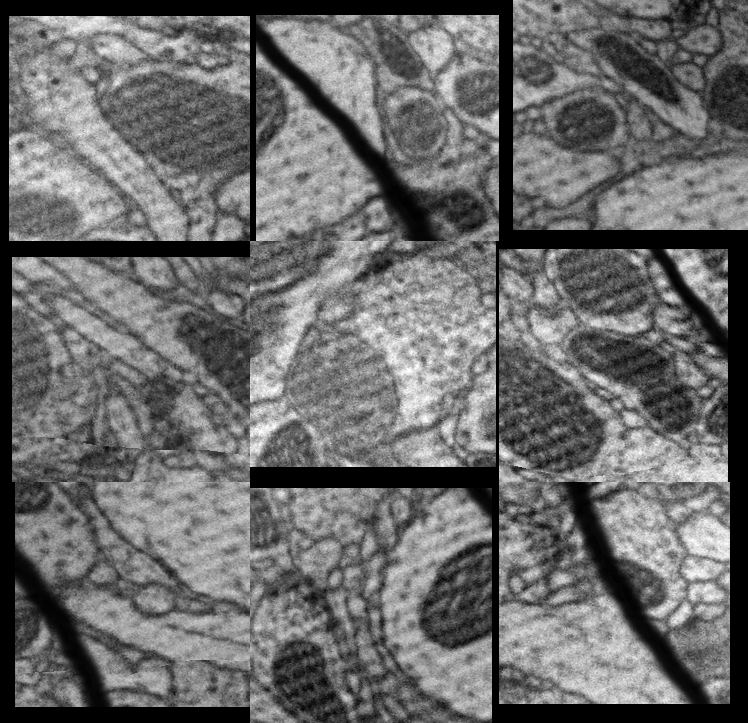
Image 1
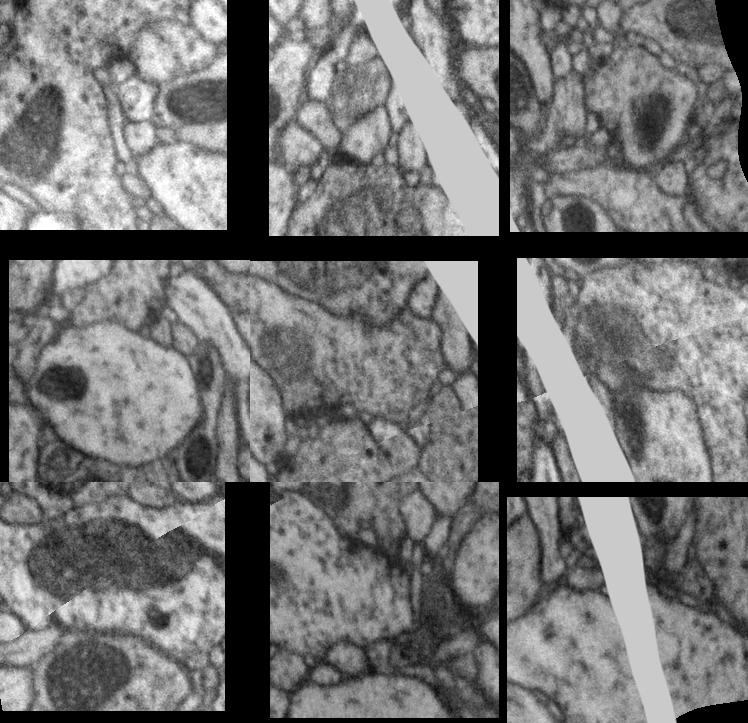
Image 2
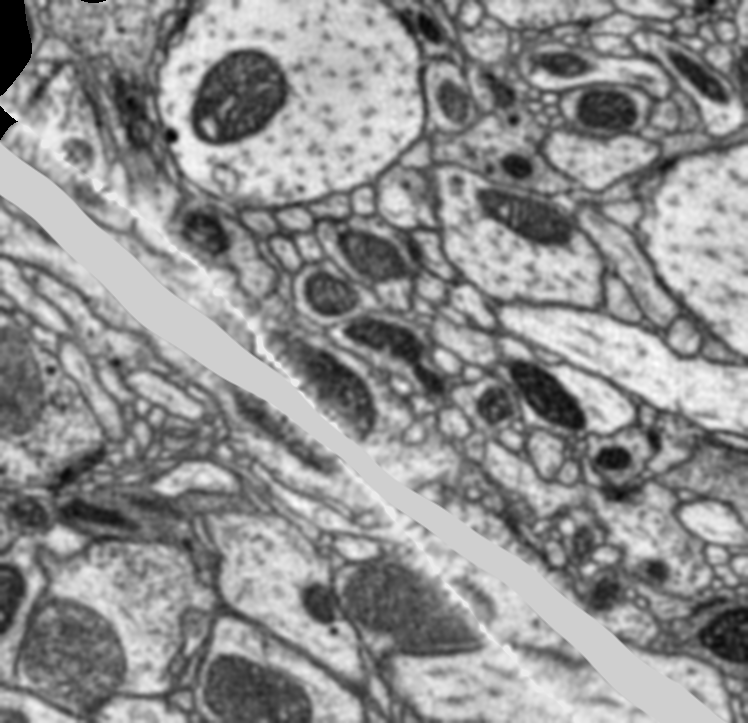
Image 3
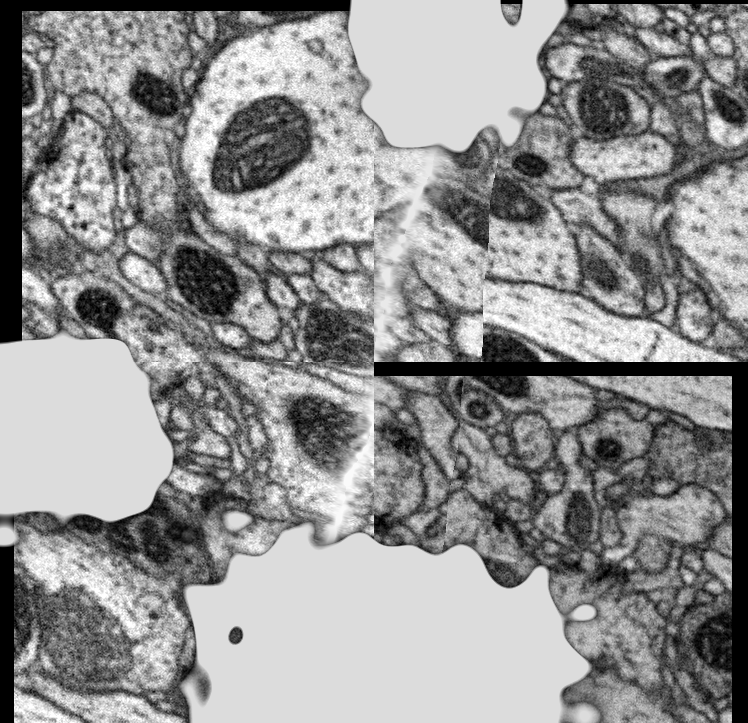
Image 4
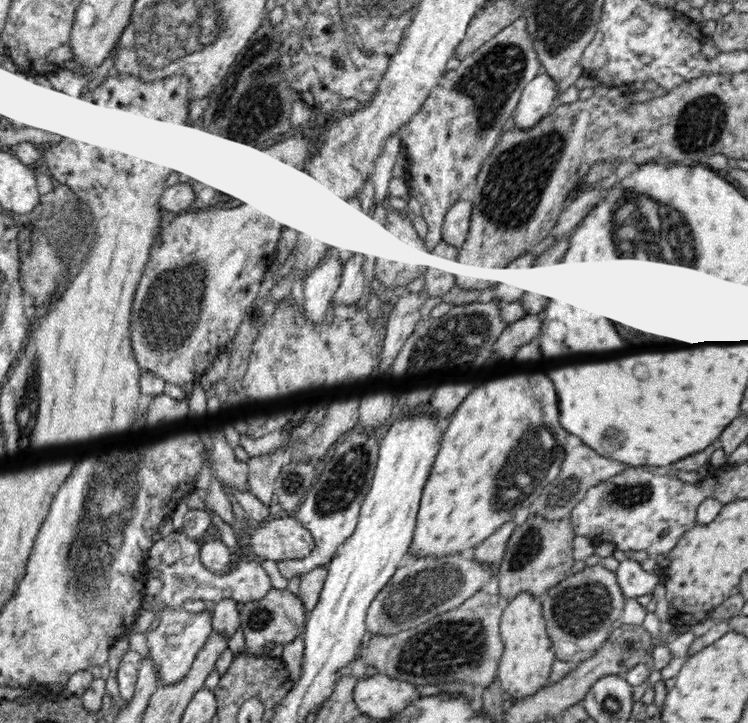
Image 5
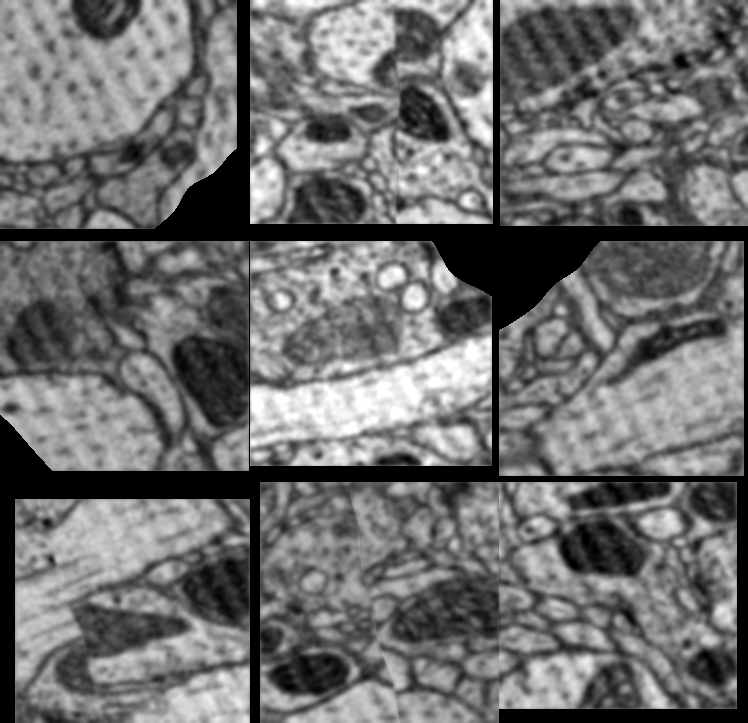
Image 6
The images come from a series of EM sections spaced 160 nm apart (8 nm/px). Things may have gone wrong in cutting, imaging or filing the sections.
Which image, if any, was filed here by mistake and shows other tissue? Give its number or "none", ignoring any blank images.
2

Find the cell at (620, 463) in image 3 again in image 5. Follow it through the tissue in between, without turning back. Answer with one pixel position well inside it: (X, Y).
(278, 618)

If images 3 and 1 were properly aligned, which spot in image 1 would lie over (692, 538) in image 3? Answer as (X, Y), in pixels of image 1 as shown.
(665, 548)

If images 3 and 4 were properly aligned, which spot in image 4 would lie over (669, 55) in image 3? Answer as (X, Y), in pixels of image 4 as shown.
(663, 58)

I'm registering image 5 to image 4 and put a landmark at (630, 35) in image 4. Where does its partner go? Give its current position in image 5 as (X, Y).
(653, 640)

